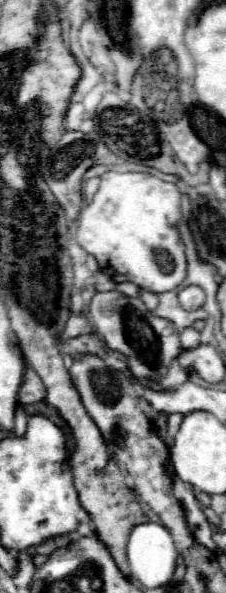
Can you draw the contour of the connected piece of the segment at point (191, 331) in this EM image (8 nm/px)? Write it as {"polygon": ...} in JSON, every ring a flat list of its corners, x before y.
{"polygon":[[186,327,182,333,180,333,180,343,184,349,188,347,198,347,200,345,200,333,194,329,194,327]]}

